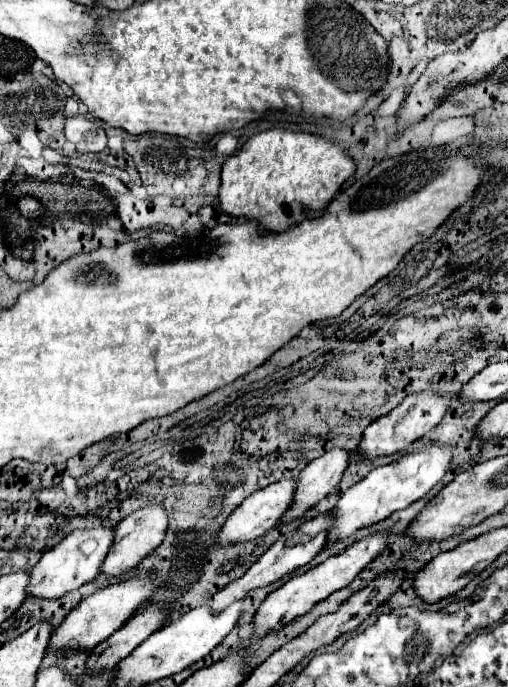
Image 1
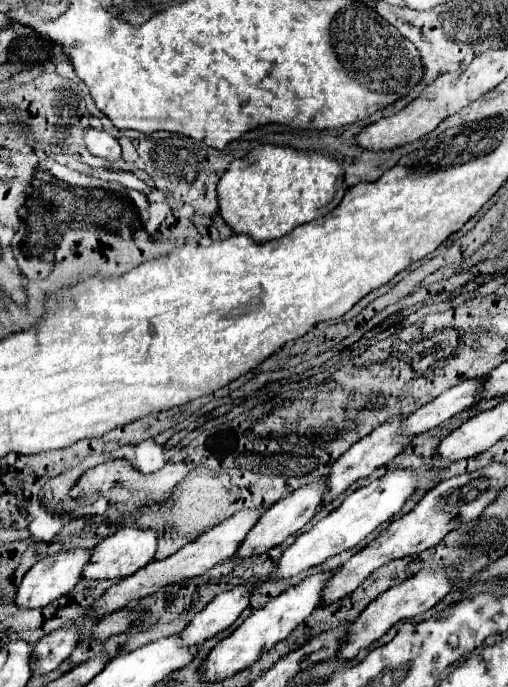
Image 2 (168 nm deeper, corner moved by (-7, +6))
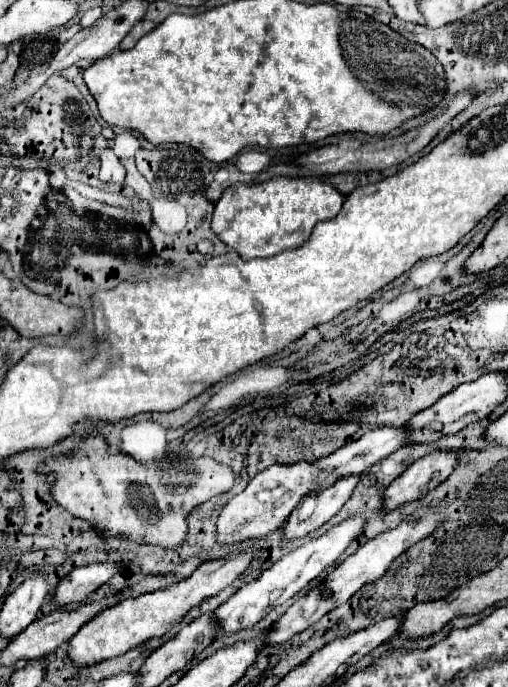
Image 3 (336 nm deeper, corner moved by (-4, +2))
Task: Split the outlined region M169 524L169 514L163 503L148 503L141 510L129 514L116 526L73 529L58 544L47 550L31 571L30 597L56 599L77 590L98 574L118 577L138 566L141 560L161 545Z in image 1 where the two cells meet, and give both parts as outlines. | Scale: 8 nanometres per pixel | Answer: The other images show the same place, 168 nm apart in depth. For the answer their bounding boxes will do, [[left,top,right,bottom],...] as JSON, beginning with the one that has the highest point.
[[100,503,169,577],[28,526,116,599]]

